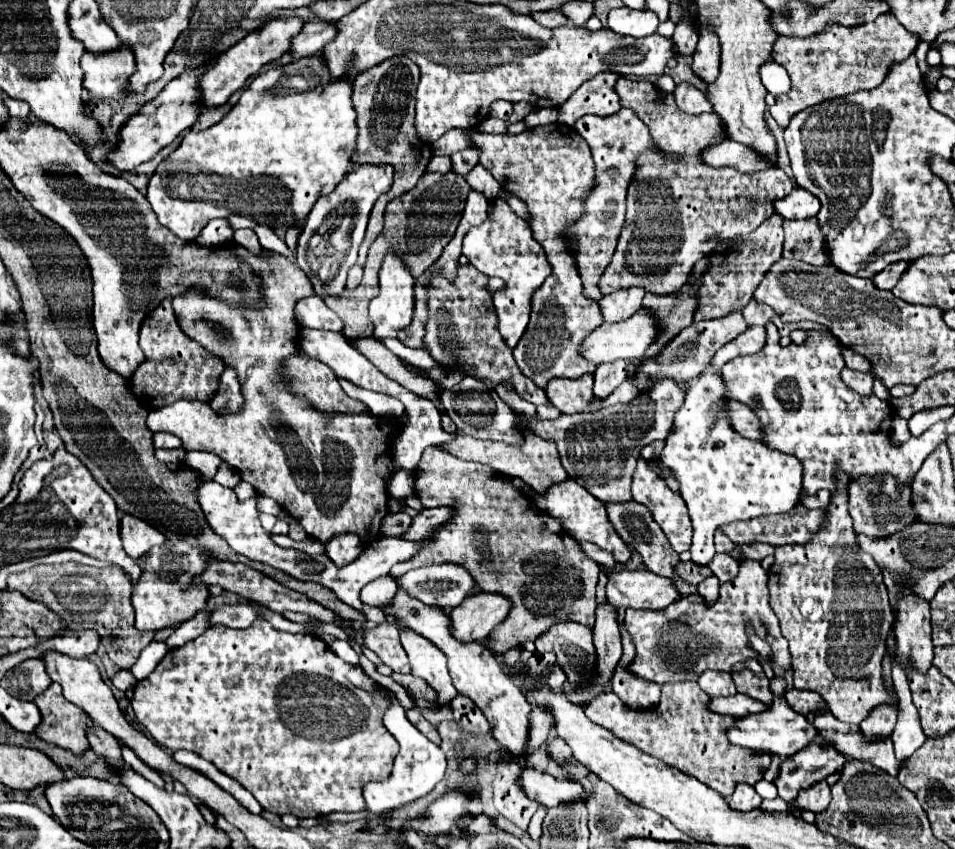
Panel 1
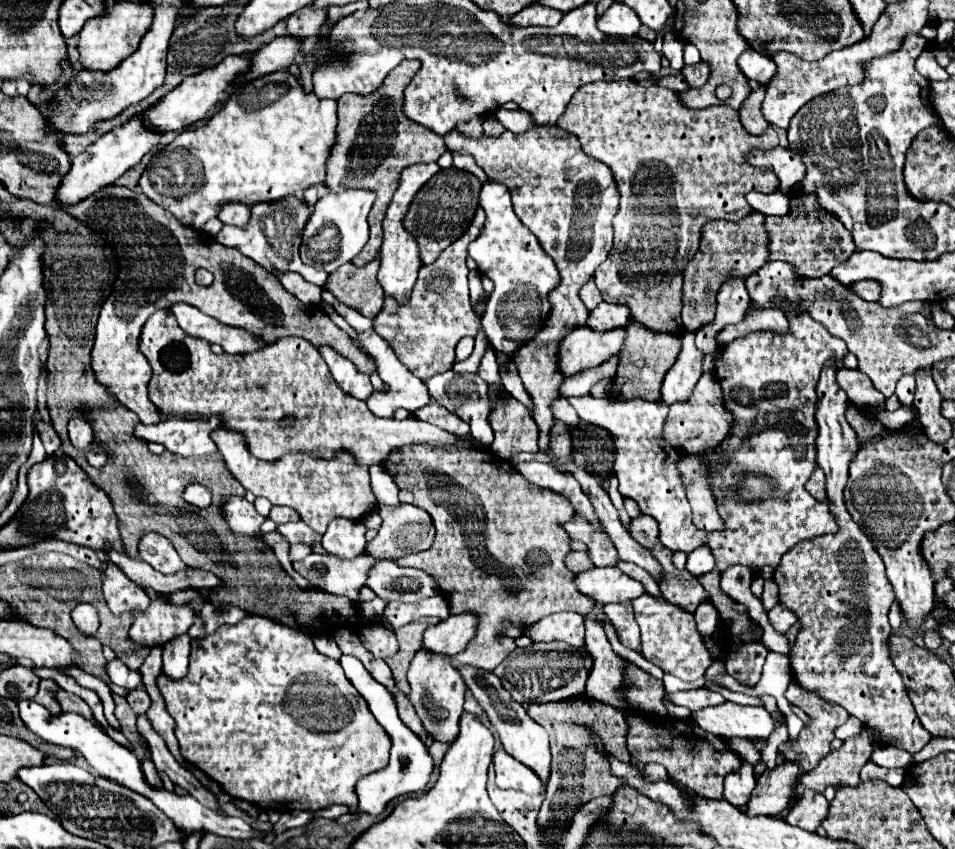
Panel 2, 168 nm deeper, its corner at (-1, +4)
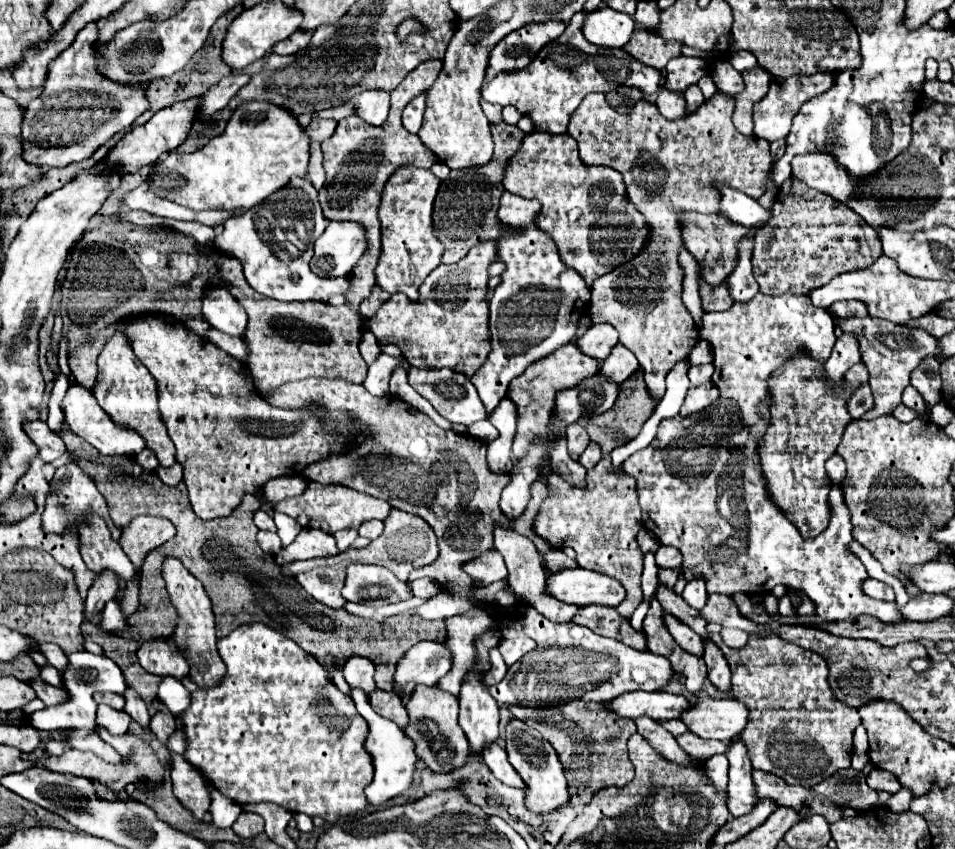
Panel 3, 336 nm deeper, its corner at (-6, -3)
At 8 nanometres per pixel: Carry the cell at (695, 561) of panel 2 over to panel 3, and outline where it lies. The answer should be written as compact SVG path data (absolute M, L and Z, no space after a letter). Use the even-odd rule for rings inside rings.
M694 578L686 584L684 592L682 592L682 598L686 600L686 604L690 604L692 608L696 610L702 610L706 606L706 600L708 600L708 592L706 592L706 584L704 580L700 578Z

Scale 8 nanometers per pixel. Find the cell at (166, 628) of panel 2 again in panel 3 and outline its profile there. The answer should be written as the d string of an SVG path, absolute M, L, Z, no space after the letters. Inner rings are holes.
M158 638L152 642L142 642L138 650L138 660L146 672L156 674L160 678L172 676L176 680L184 680L188 676L186 658L176 652L170 640Z

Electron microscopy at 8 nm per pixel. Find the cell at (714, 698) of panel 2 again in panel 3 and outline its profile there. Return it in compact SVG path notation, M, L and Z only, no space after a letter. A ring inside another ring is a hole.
M628 692L616 696L604 706L606 710L622 718L634 720L640 716L648 716L652 720L672 720L672 718L680 718L680 714L688 710L690 702L684 696L676 696L668 692Z

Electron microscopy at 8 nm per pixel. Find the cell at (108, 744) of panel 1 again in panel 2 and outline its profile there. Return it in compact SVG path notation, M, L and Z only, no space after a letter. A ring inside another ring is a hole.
M59 689L59 691L57 691L57 701L61 703L61 709L63 709L63 711L77 711L77 713L83 715L85 719L91 719L93 725L101 727L101 725L95 721L95 717L93 717L89 705L87 705L81 697L77 697L77 695L73 695L73 693L67 693L67 691Z

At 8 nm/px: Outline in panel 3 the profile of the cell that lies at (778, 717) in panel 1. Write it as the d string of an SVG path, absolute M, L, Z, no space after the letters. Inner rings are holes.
M702 694L690 712L682 712L680 720L700 738L728 742L744 730L748 712L738 700L714 700L708 694Z

